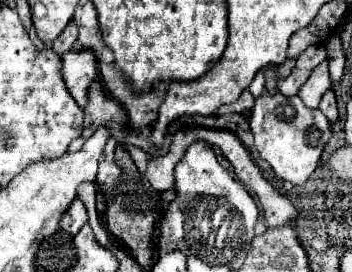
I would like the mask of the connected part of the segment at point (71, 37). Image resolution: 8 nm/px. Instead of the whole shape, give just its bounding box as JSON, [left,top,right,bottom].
[51,21,77,55]

